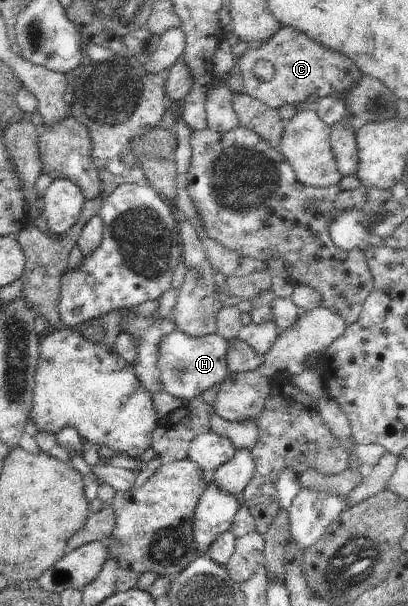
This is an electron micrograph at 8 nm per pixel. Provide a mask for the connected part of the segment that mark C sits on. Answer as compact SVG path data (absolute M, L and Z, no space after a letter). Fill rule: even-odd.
M289 25L282 26L266 43L248 48L238 62L243 79L242 92L274 109L283 105L305 107L308 104L305 100L311 94L317 96L317 102L325 96L343 97L362 77L359 67L348 56L313 42ZM259 59L268 60L273 65L274 75L269 82L260 82L253 75L253 66Z

